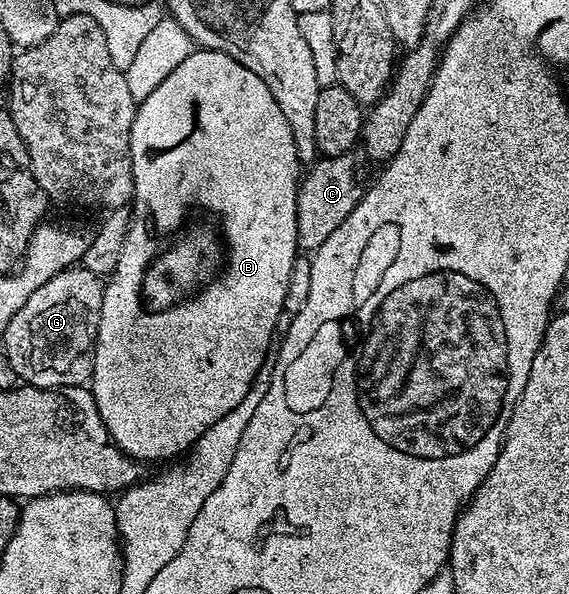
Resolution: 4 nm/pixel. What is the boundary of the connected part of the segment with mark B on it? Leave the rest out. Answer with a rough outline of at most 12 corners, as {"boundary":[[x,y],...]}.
{"boundary":[[194,50],[131,122],[91,391],[188,453],[282,319],[299,161]]}

